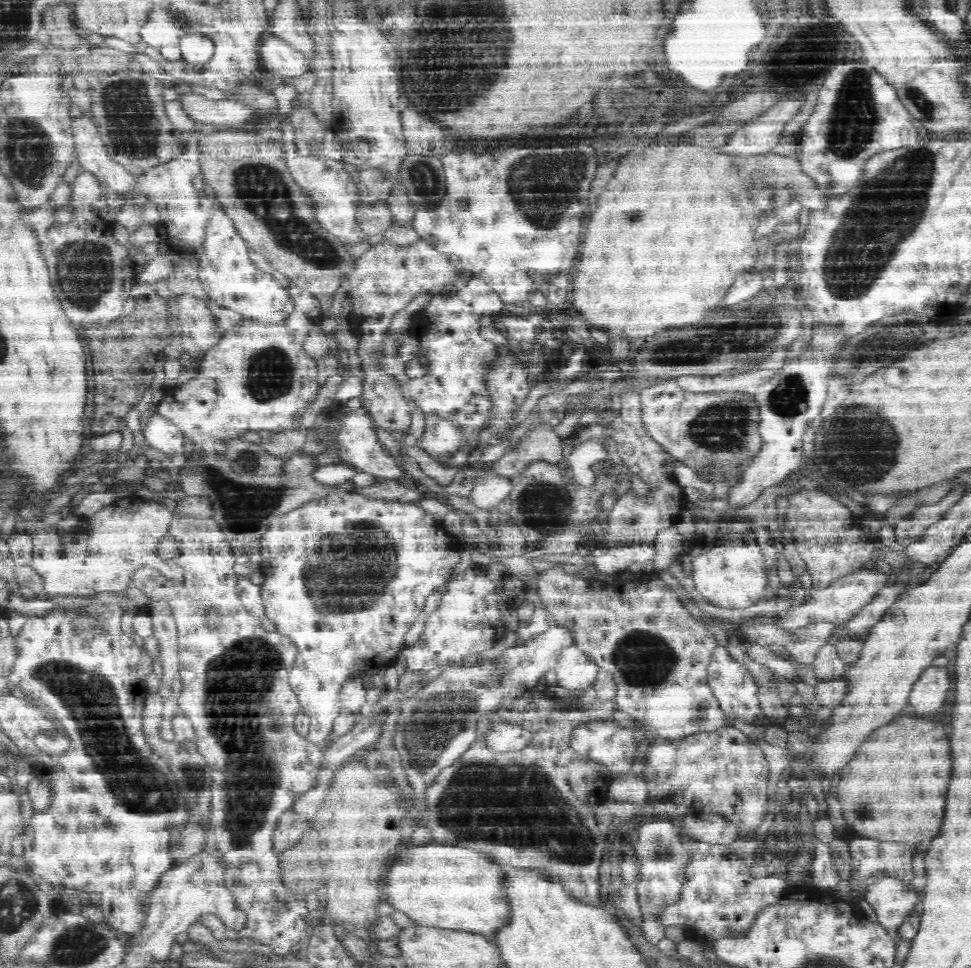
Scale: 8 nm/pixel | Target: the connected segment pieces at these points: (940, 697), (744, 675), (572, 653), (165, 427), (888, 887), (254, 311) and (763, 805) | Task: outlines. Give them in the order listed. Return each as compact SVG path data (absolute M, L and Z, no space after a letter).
M930 666L914 683L909 702L916 707L918 716L932 716L936 708L944 704L950 690L950 670L946 667Z
M717 644L711 652L710 664L708 666L708 682L714 691L714 696L720 702L724 711L733 714L748 724L765 724L766 727L779 725L783 726L785 720L775 720L764 715L764 708L760 702L760 691L762 686L758 684L754 674L738 660L732 658L728 646Z
M574 644L572 648L564 648L561 653L555 658L552 664L556 668L556 676L558 676L558 684L564 686L566 690L568 688L586 688L588 684L592 684L596 673L598 673L599 668L594 665L594 663Z
M153 414L148 422L141 428L151 452L161 450L164 454L172 456L184 453L184 435L175 424L163 416Z
M876 878L876 891L870 890L868 898L873 900L878 912L878 920L894 929L901 926L907 912L918 903L918 894L914 890L904 888L898 880L892 878Z
M213 204L208 215L208 224L204 228L204 240L202 240L202 256L204 260L200 260L198 266L198 274L200 274L200 282L210 298L214 300L214 304L220 304L220 307L228 306L228 309L244 314L248 320L256 320L260 324L278 324L286 320L286 316L293 310L292 300L288 292L284 292L280 285L274 282L274 279L267 273L262 272L258 265L254 263L250 257L250 248L248 242L238 234L230 214L226 214L224 205Z
M724 727L712 732L698 732L678 742L662 742L646 754L648 754L648 768L645 768L643 772L646 772L650 780L649 798L690 804L698 812L726 814L726 818L736 823L740 830L756 830L766 818L768 808L770 808L770 798L766 795L767 780L770 780L767 774L767 760L764 759L762 748L748 736L744 736L744 733L736 727Z

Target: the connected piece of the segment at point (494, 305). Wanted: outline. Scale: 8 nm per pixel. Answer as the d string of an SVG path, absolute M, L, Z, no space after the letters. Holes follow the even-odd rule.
M471 273L466 278L468 284L456 294L434 294L424 310L410 316L410 324L402 324L402 328L386 328L378 352L374 351L371 360L371 368L377 368L377 372L395 384L407 408L420 410L425 421L430 418L445 420L457 428L459 445L448 463L464 466L483 441L486 426L494 418L488 372L502 364L508 349L508 346L491 342L480 324L484 316L494 316L496 312L503 314L501 298L486 284L484 277ZM412 358L432 358L434 364L430 376L408 378L404 363Z

